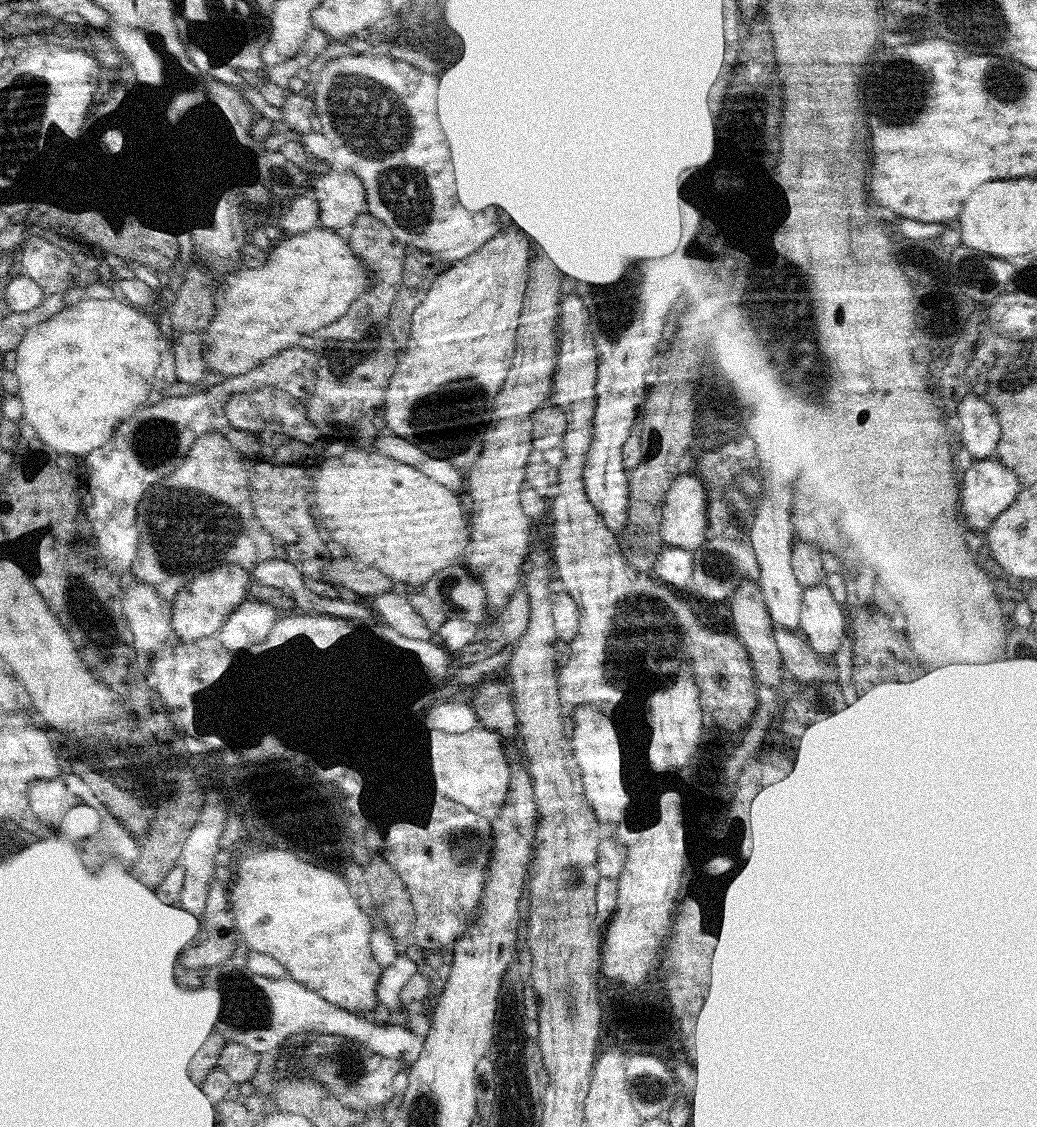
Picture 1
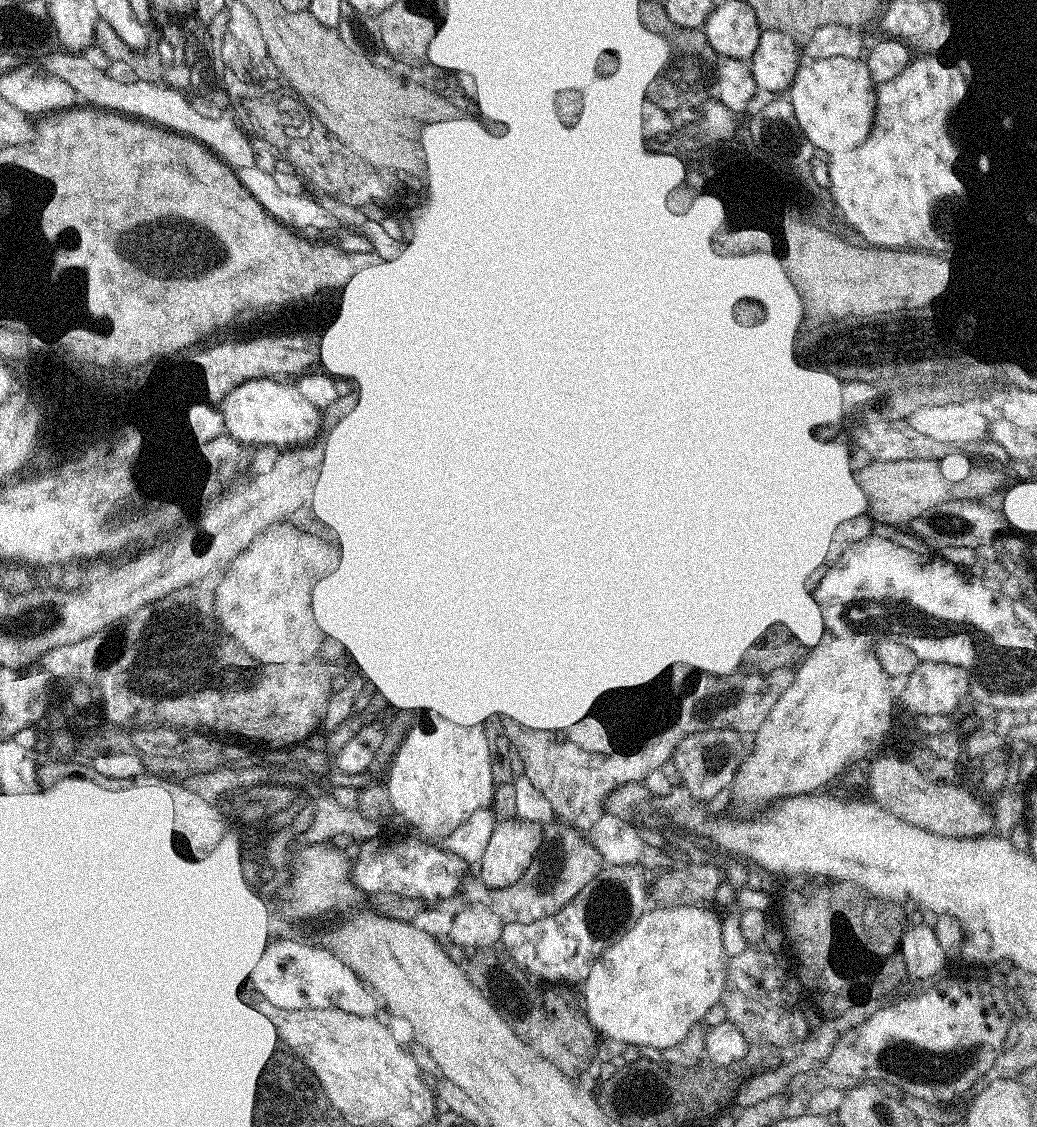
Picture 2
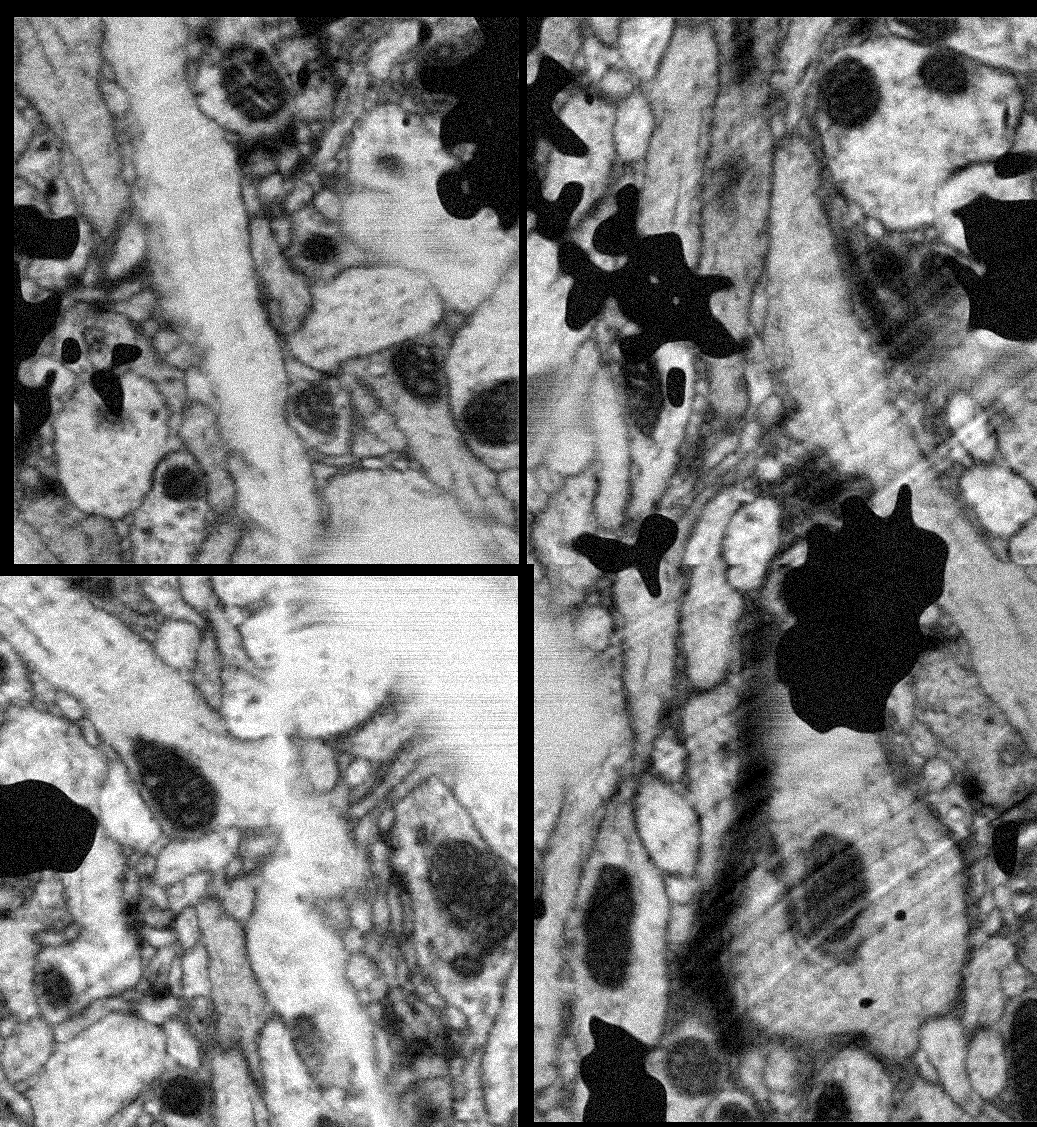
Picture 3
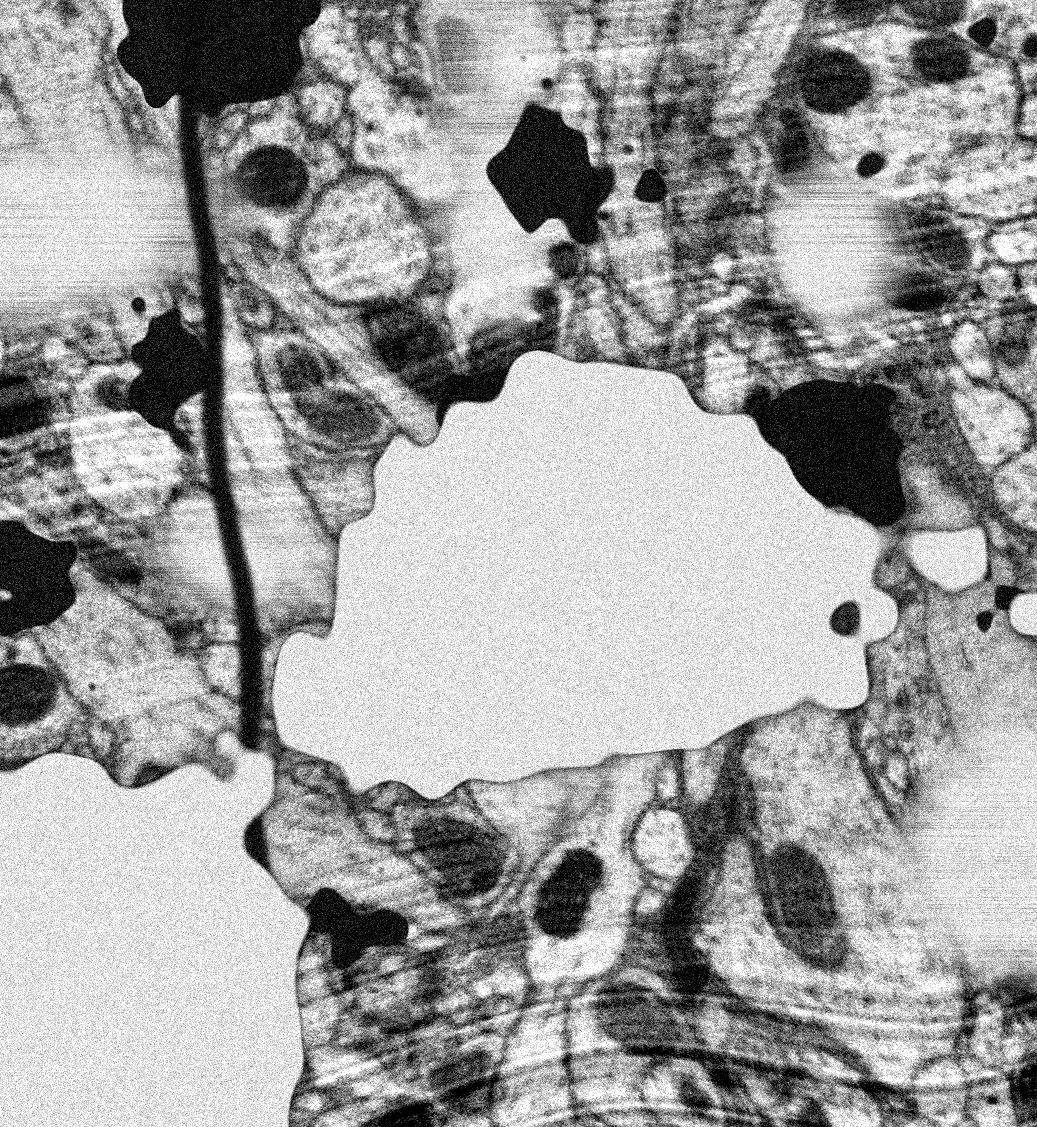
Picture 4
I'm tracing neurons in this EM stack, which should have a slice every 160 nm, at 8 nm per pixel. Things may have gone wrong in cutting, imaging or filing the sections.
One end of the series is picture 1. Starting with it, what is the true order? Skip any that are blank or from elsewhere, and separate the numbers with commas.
1, 2, 3, 4

